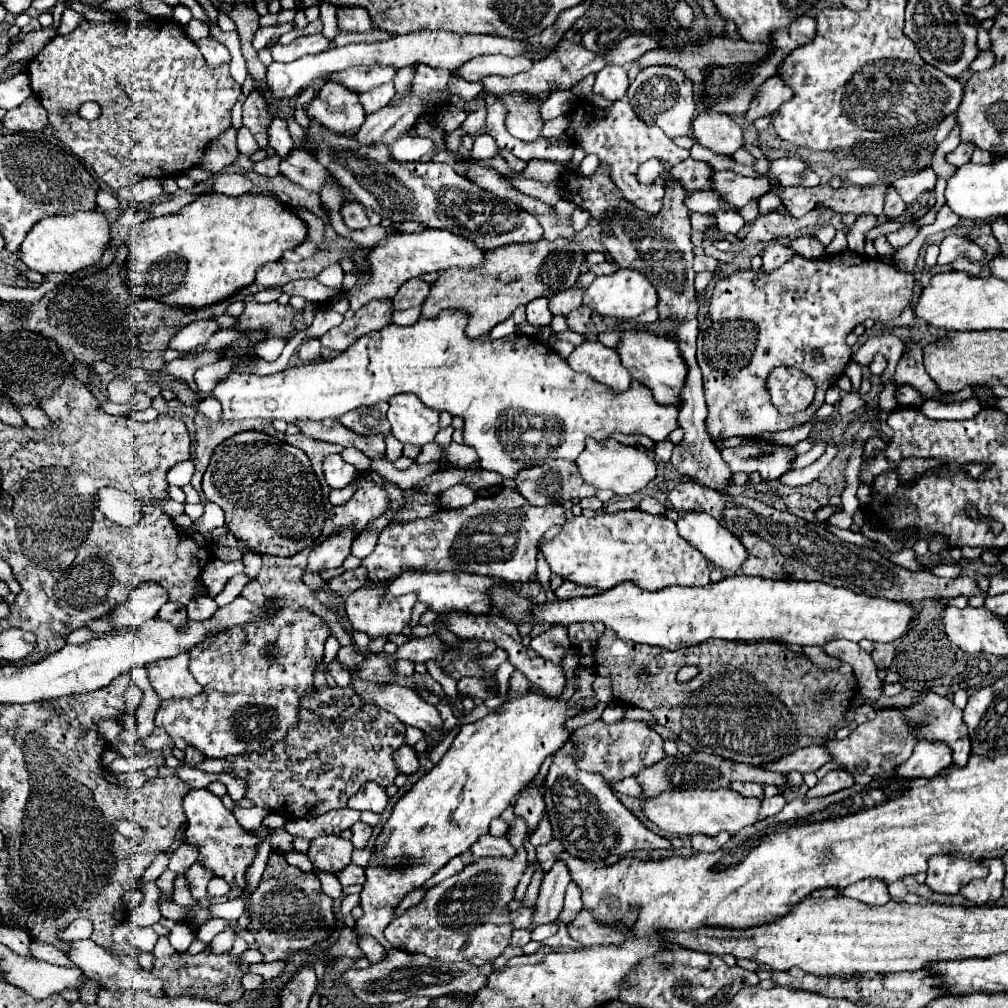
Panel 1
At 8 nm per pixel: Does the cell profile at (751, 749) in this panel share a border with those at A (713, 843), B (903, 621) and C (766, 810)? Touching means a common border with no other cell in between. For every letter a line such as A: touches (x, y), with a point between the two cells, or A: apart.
A: apart
B: touches (686, 646)
C: apart

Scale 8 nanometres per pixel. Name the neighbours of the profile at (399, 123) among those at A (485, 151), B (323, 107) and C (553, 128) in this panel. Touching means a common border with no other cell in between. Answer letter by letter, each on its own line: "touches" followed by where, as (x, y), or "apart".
A: apart
B: touches (361, 125)
C: apart

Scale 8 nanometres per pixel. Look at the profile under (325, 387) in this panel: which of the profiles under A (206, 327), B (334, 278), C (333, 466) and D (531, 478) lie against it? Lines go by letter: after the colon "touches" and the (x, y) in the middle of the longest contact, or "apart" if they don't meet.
A: apart
B: apart
C: apart
D: touches (544, 464)

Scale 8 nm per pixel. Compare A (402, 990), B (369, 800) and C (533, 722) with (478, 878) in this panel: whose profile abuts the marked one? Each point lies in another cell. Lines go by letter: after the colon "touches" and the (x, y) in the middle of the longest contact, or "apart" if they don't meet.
A: touches (440, 958)
B: apart
C: touches (385, 935)

